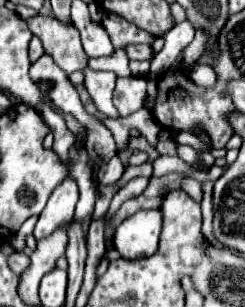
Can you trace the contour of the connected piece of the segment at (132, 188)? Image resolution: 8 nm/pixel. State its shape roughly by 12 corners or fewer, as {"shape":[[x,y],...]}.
{"shape":[[136,177],[111,201],[105,222],[123,202],[140,195],[149,178]]}

